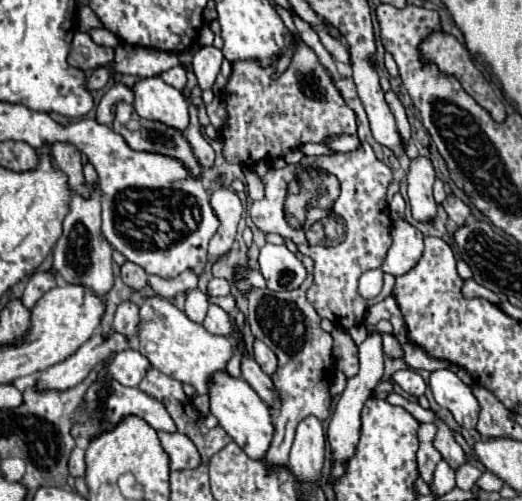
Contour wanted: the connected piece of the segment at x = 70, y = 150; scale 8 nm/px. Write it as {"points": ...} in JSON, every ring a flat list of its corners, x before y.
{"points":[[53,143,51,145,51,155,55,159,55,165,67,173,69,177,69,187,81,195,89,193,89,185,83,179,83,169,81,169,81,153,75,145,71,143]]}

